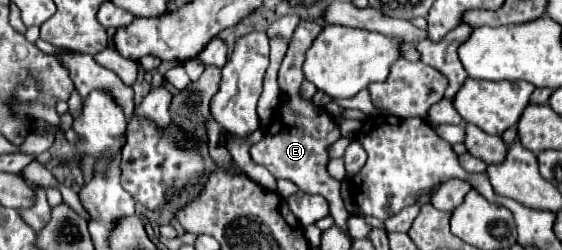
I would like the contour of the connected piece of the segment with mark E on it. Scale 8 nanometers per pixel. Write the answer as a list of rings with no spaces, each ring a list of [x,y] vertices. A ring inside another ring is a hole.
[[[300,21],[300,25],[296,27],[288,45],[288,53],[278,71],[278,85],[282,91],[282,101],[286,105],[282,105],[278,113],[274,115],[270,127],[264,133],[264,139],[250,147],[250,157],[254,163],[266,167],[276,179],[288,179],[296,183],[298,189],[304,193],[322,195],[330,203],[330,215],[334,217],[336,225],[346,231],[346,219],[350,213],[346,211],[342,195],[340,195],[340,181],[332,179],[326,171],[326,165],[328,165],[326,149],[340,137],[338,125],[332,119],[332,115],[326,113],[326,109],[314,107],[310,101],[300,97],[300,83],[304,81],[304,73],[302,73],[304,53],[320,31],[322,27],[316,21]]]

